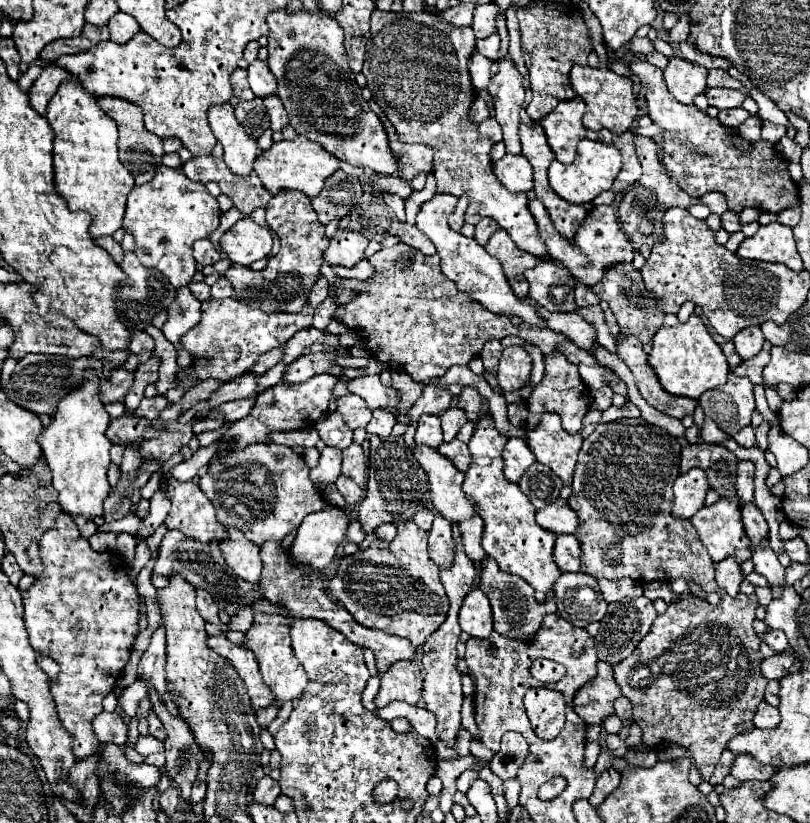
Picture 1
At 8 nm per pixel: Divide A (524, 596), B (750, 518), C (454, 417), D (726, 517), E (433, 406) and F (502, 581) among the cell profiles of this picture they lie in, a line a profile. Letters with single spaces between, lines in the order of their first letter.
A F
B
C
D
E

